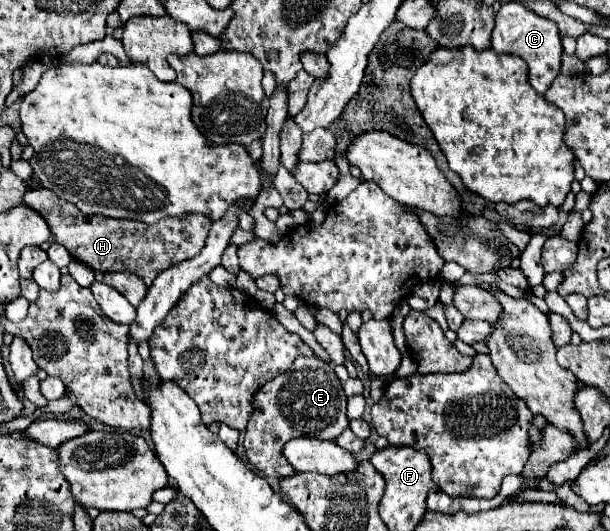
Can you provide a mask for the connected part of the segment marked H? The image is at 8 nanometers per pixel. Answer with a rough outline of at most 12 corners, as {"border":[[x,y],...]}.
{"border":[[43,186],[23,202],[97,272],[145,284],[205,246],[201,214],[153,226],[83,214]]}

